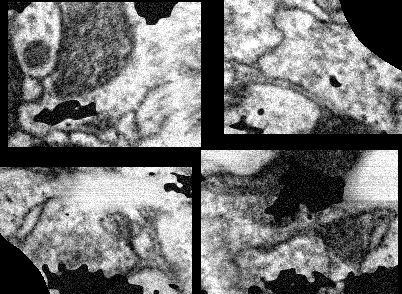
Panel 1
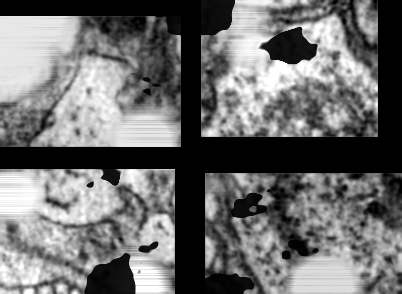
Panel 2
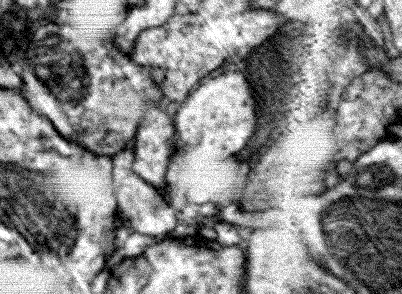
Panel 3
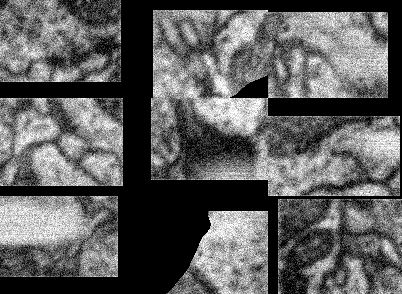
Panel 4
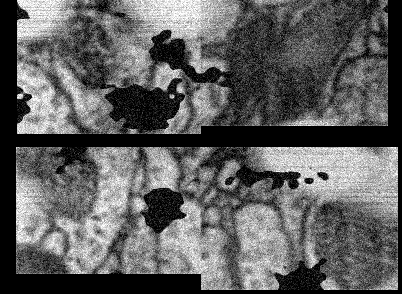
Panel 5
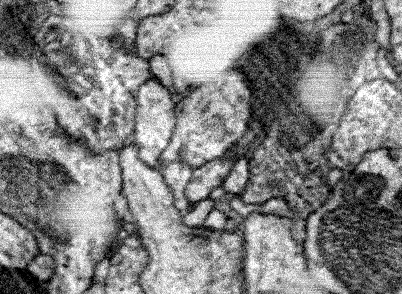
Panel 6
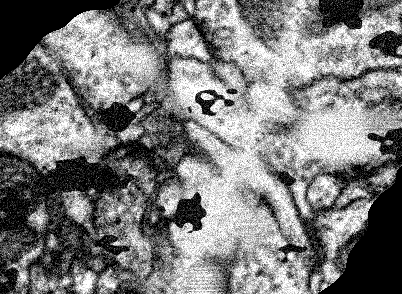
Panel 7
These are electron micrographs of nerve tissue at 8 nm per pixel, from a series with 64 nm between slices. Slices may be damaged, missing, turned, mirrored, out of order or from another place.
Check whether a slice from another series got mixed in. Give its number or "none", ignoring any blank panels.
2

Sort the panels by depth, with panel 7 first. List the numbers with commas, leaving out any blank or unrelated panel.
7, 4, 1, 3, 6, 5

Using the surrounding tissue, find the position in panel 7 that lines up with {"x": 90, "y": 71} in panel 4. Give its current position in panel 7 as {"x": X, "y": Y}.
{"x": 372, "y": 189}

